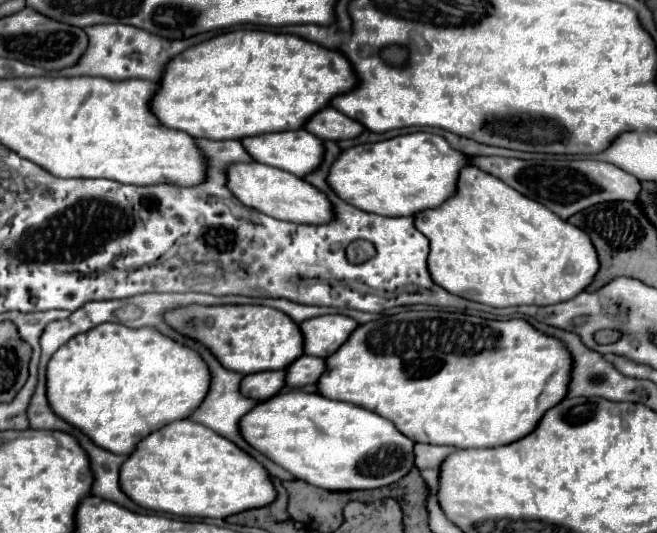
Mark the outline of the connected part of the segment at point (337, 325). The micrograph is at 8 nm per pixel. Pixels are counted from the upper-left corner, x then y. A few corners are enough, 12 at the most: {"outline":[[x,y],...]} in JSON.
{"outline":[[346,315],[302,321],[304,353],[326,359],[358,323]]}

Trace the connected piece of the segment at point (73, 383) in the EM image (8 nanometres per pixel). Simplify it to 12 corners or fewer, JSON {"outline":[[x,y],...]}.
{"outline":[[102,323],[46,367],[52,411],[118,455],[186,419],[200,355]]}

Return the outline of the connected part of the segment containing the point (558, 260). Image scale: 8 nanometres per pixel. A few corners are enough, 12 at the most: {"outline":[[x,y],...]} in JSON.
{"outline":[[494,175],[418,211],[428,273],[490,307],[562,303],[584,231]]}

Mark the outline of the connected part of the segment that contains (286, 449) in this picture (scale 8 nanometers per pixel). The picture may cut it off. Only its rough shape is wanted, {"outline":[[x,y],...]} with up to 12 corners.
{"outline":[[318,393],[252,407],[240,435],[296,479],[376,489],[414,467],[384,417]]}

